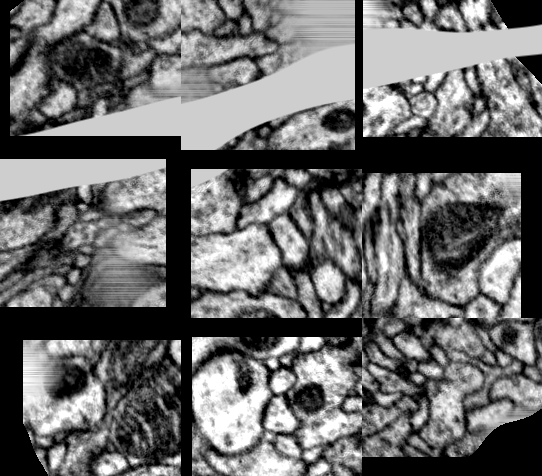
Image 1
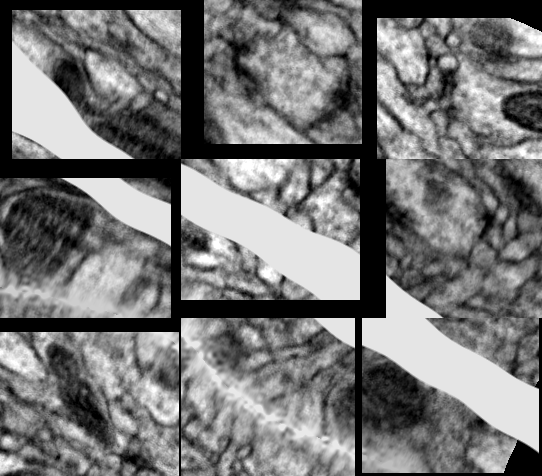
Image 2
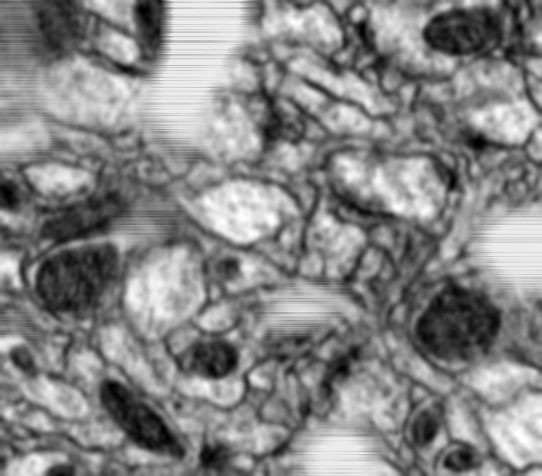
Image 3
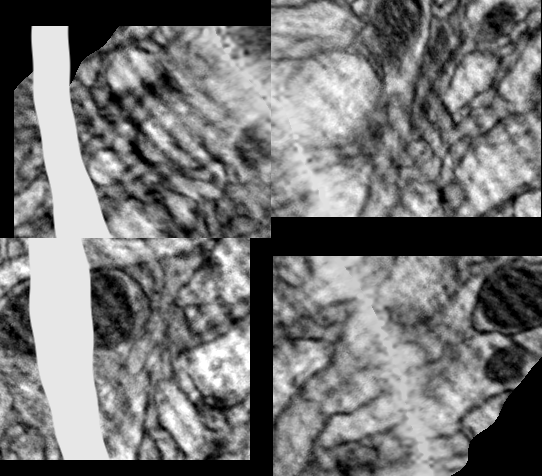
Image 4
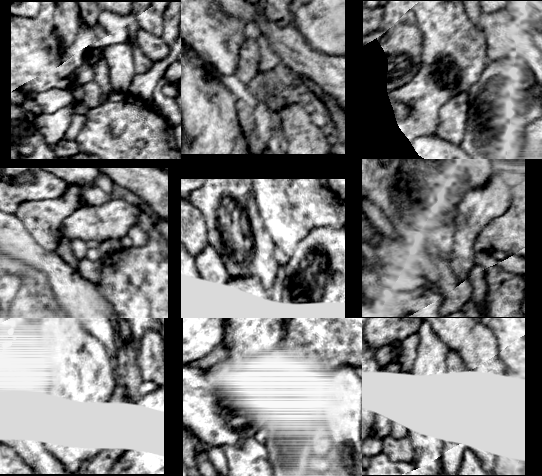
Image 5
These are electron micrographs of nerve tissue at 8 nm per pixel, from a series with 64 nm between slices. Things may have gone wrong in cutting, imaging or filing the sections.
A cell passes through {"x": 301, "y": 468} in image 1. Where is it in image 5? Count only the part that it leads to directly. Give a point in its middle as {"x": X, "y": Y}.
{"x": 256, "y": 324}

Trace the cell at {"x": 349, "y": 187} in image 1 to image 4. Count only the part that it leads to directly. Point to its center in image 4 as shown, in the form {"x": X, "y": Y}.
{"x": 209, "y": 316}

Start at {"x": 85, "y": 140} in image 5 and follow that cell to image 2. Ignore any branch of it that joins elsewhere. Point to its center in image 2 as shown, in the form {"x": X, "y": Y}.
{"x": 165, "y": 451}

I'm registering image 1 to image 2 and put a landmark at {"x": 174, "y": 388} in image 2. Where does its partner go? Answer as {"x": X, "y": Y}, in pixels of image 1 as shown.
{"x": 317, "y": 415}

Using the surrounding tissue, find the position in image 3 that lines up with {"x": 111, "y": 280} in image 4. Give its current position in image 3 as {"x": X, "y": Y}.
{"x": 421, "y": 338}

